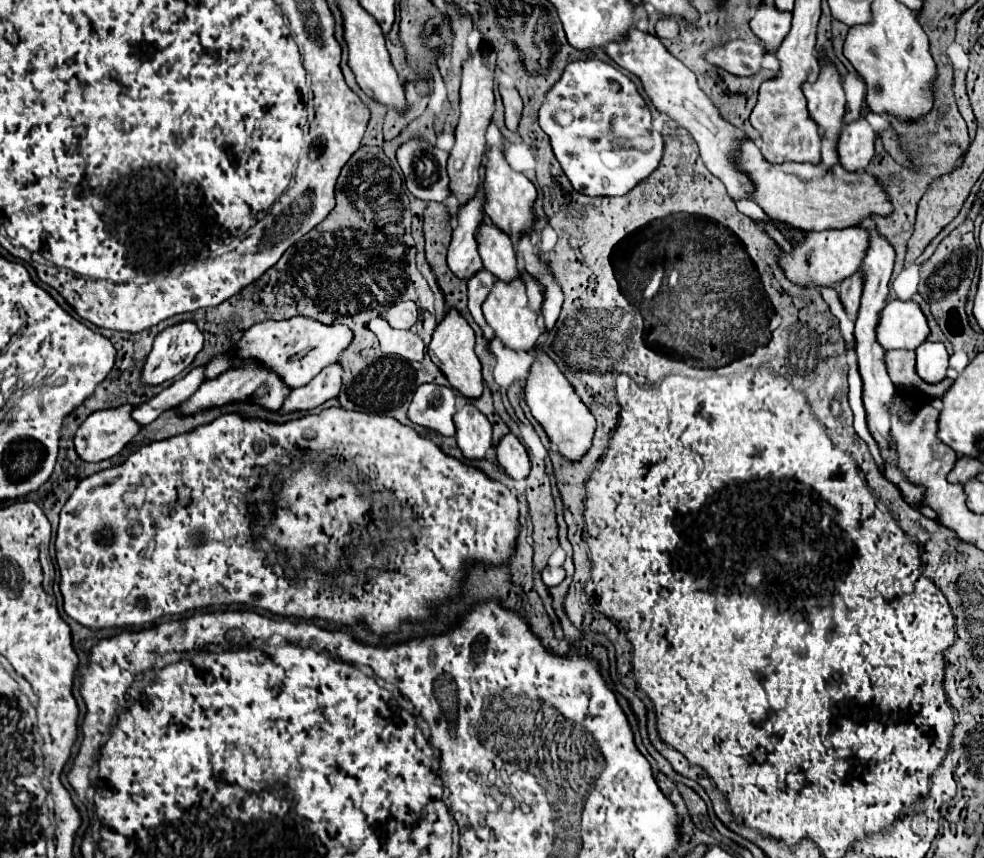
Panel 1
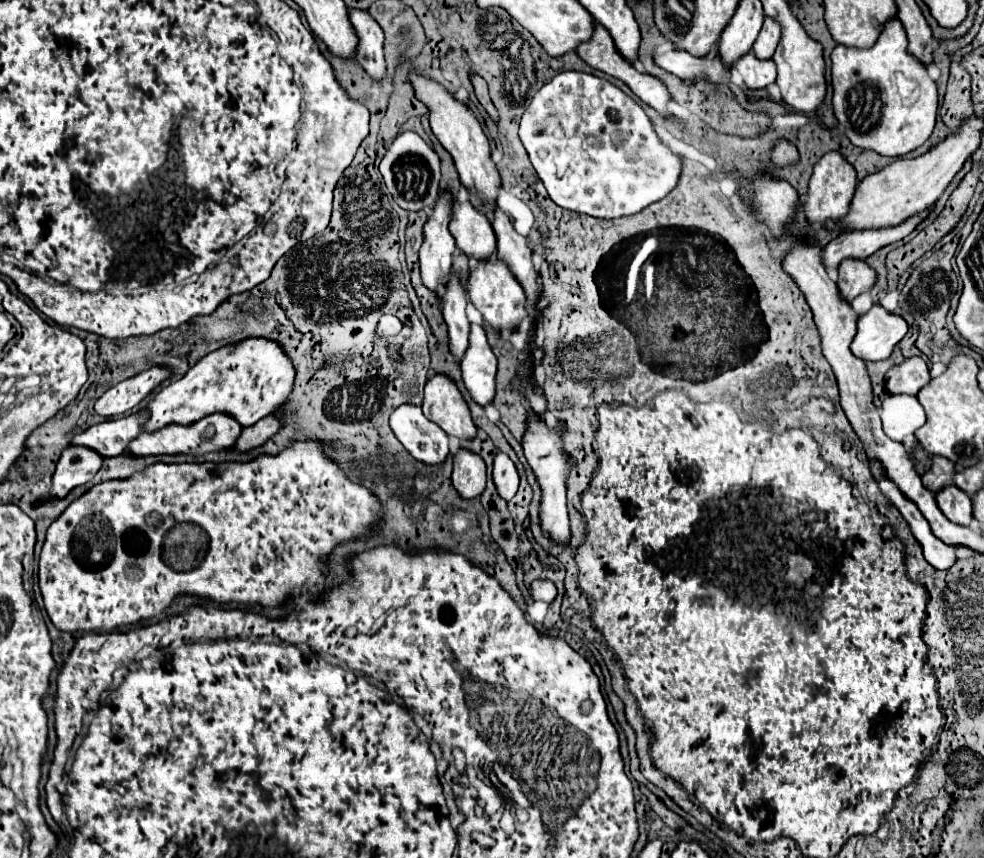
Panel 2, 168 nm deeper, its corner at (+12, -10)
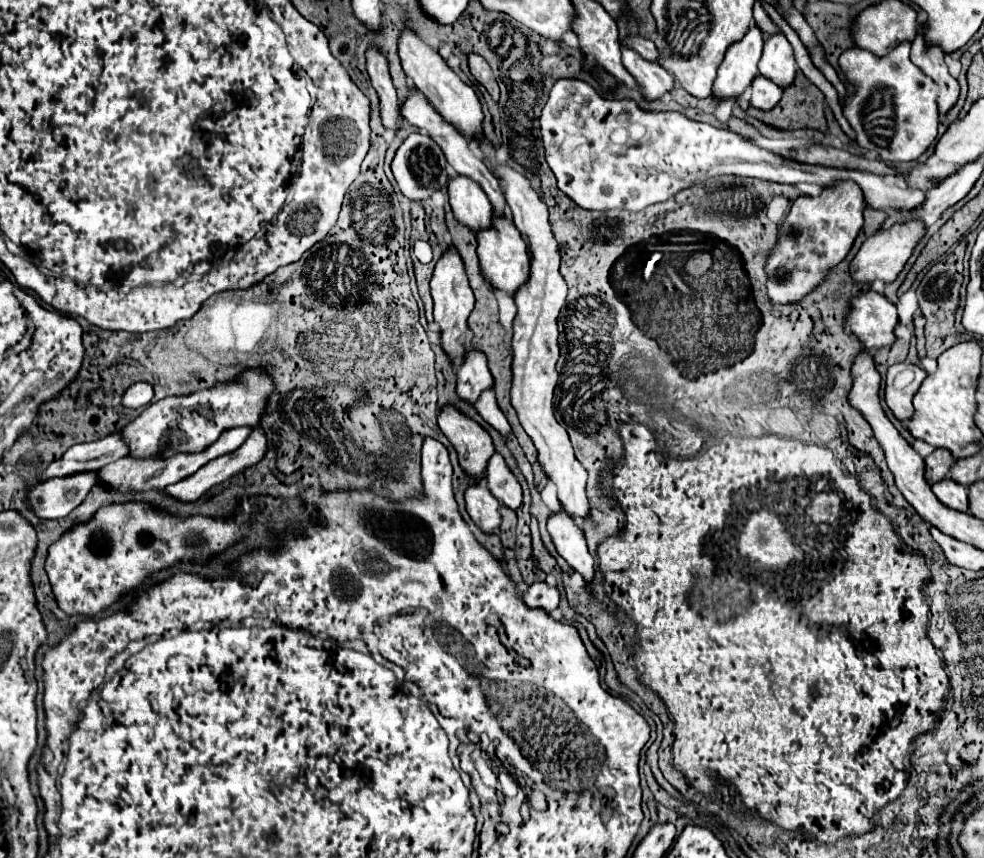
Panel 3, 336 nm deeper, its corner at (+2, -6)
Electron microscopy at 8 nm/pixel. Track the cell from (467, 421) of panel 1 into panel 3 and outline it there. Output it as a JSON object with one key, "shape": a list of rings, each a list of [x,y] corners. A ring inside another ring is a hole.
{"shape":[[[472,482],[466,488],[466,510],[484,532],[492,532],[500,526],[500,502],[482,482]]]}

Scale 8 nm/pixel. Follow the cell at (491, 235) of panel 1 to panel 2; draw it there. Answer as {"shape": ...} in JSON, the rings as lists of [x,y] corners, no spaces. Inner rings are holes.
{"shape":[[[456,202],[456,208],[452,208],[450,232],[456,240],[456,246],[478,260],[490,258],[496,250],[496,236],[490,220],[470,202]]]}

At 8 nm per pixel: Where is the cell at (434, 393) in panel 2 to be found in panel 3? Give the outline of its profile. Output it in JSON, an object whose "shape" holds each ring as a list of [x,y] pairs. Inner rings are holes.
{"shape":[[[452,404],[438,408],[438,426],[458,450],[460,466],[480,480],[490,456],[494,454],[490,434]]]}

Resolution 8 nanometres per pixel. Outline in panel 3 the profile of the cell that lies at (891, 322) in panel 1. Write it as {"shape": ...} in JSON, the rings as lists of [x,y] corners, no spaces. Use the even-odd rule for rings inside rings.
{"shape":[[[874,290],[864,292],[852,302],[852,312],[848,314],[846,324],[850,324],[852,332],[866,350],[878,350],[896,342],[896,306]]]}

